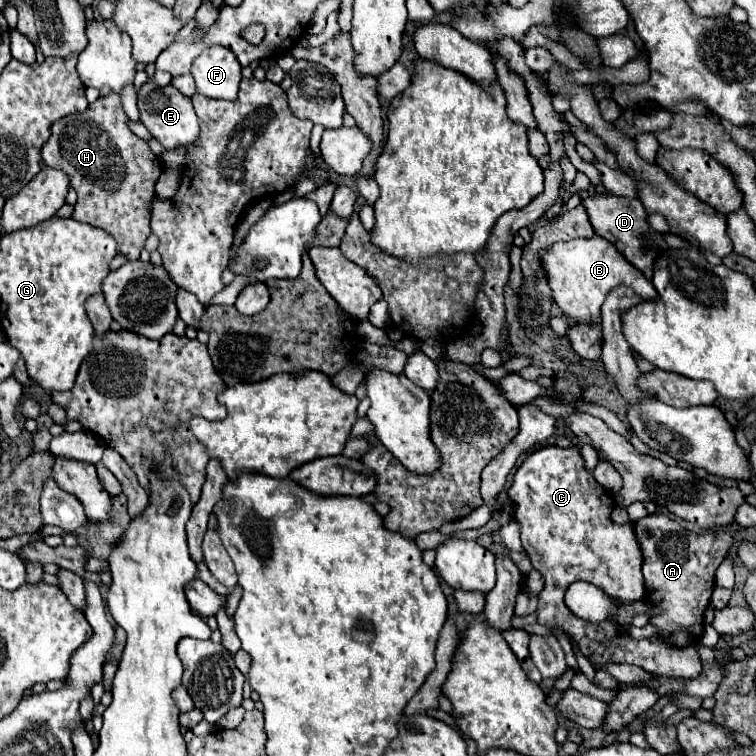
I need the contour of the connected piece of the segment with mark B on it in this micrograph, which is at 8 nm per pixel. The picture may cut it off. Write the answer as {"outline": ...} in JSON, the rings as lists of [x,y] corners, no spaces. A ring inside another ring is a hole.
{"outline":[[[594,235],[592,239],[560,241],[552,245],[552,249],[544,253],[544,269],[548,269],[548,283],[562,313],[572,321],[584,325],[596,325],[600,321],[600,307],[608,293],[618,285],[634,289],[634,293],[638,293],[642,299],[658,297],[654,285],[634,265],[620,257],[616,247],[604,241],[600,235]]]}

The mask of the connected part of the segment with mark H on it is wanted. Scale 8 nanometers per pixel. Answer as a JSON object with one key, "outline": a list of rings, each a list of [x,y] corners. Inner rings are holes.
{"outline":[[[110,93],[90,103],[84,113],[56,121],[50,139],[42,147],[42,159],[46,165],[64,169],[72,177],[72,187],[78,193],[72,219],[102,227],[116,239],[118,253],[124,253],[128,261],[138,259],[150,235],[154,185],[162,165],[148,143],[130,131],[120,97]],[[68,121],[80,123],[80,129],[72,131]]]}

